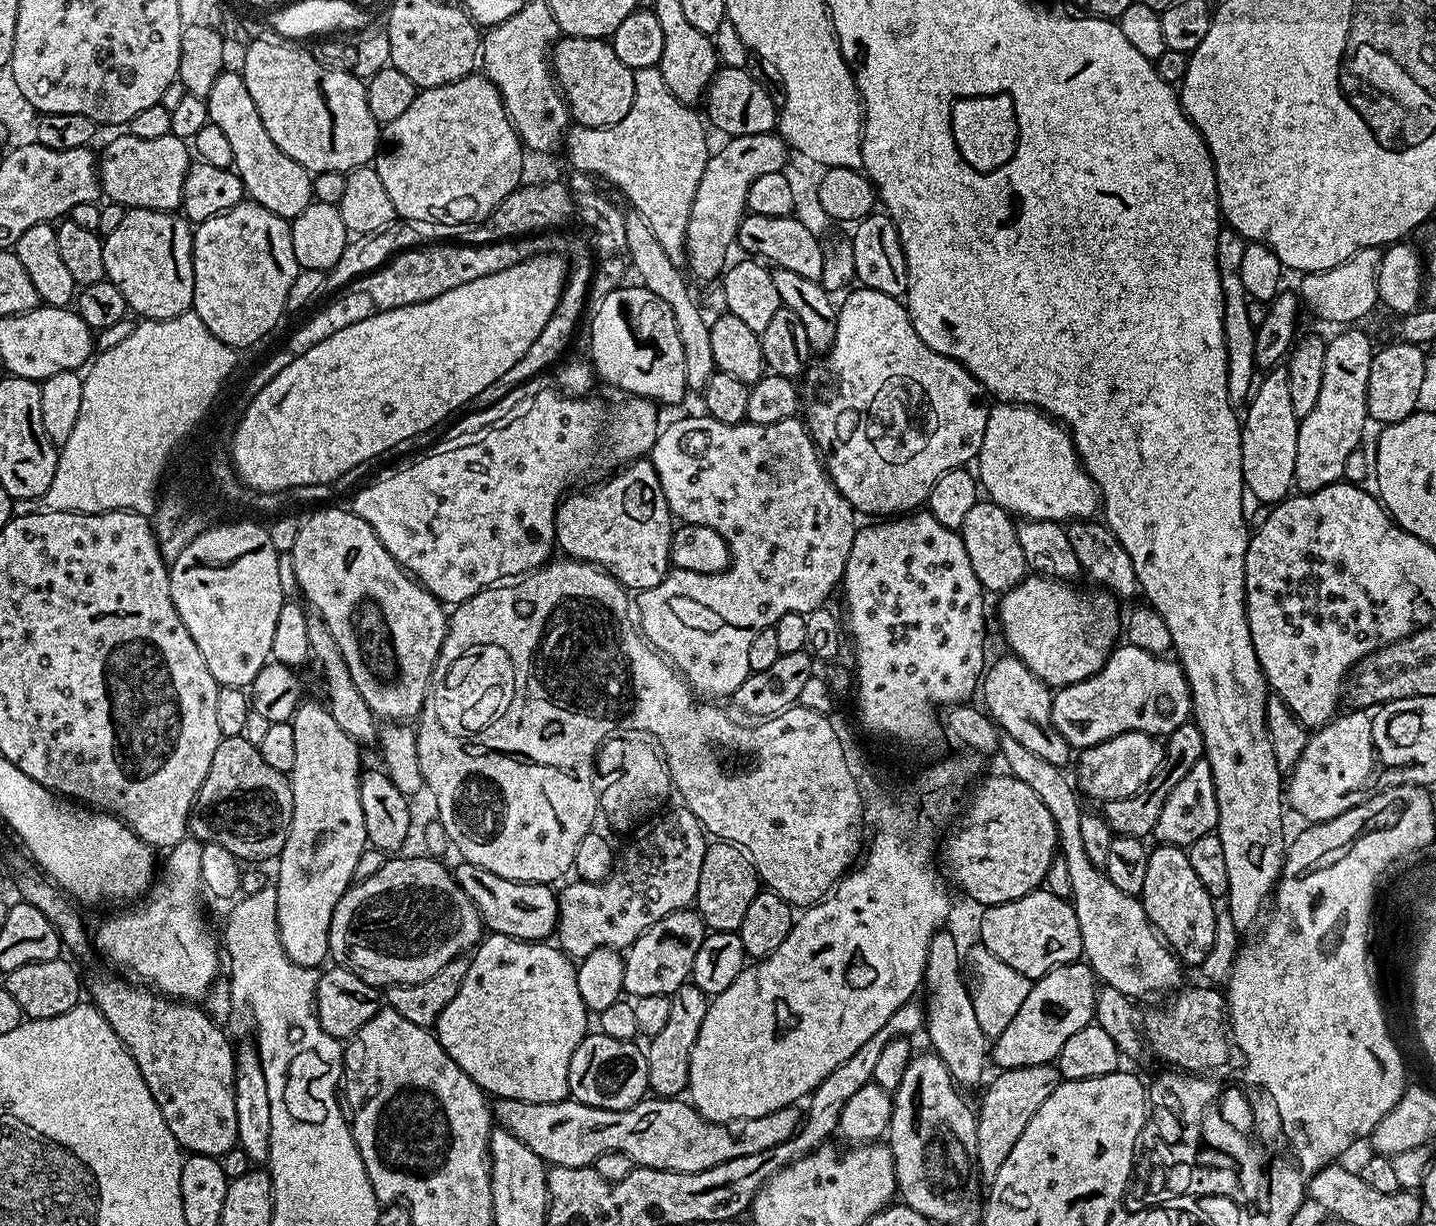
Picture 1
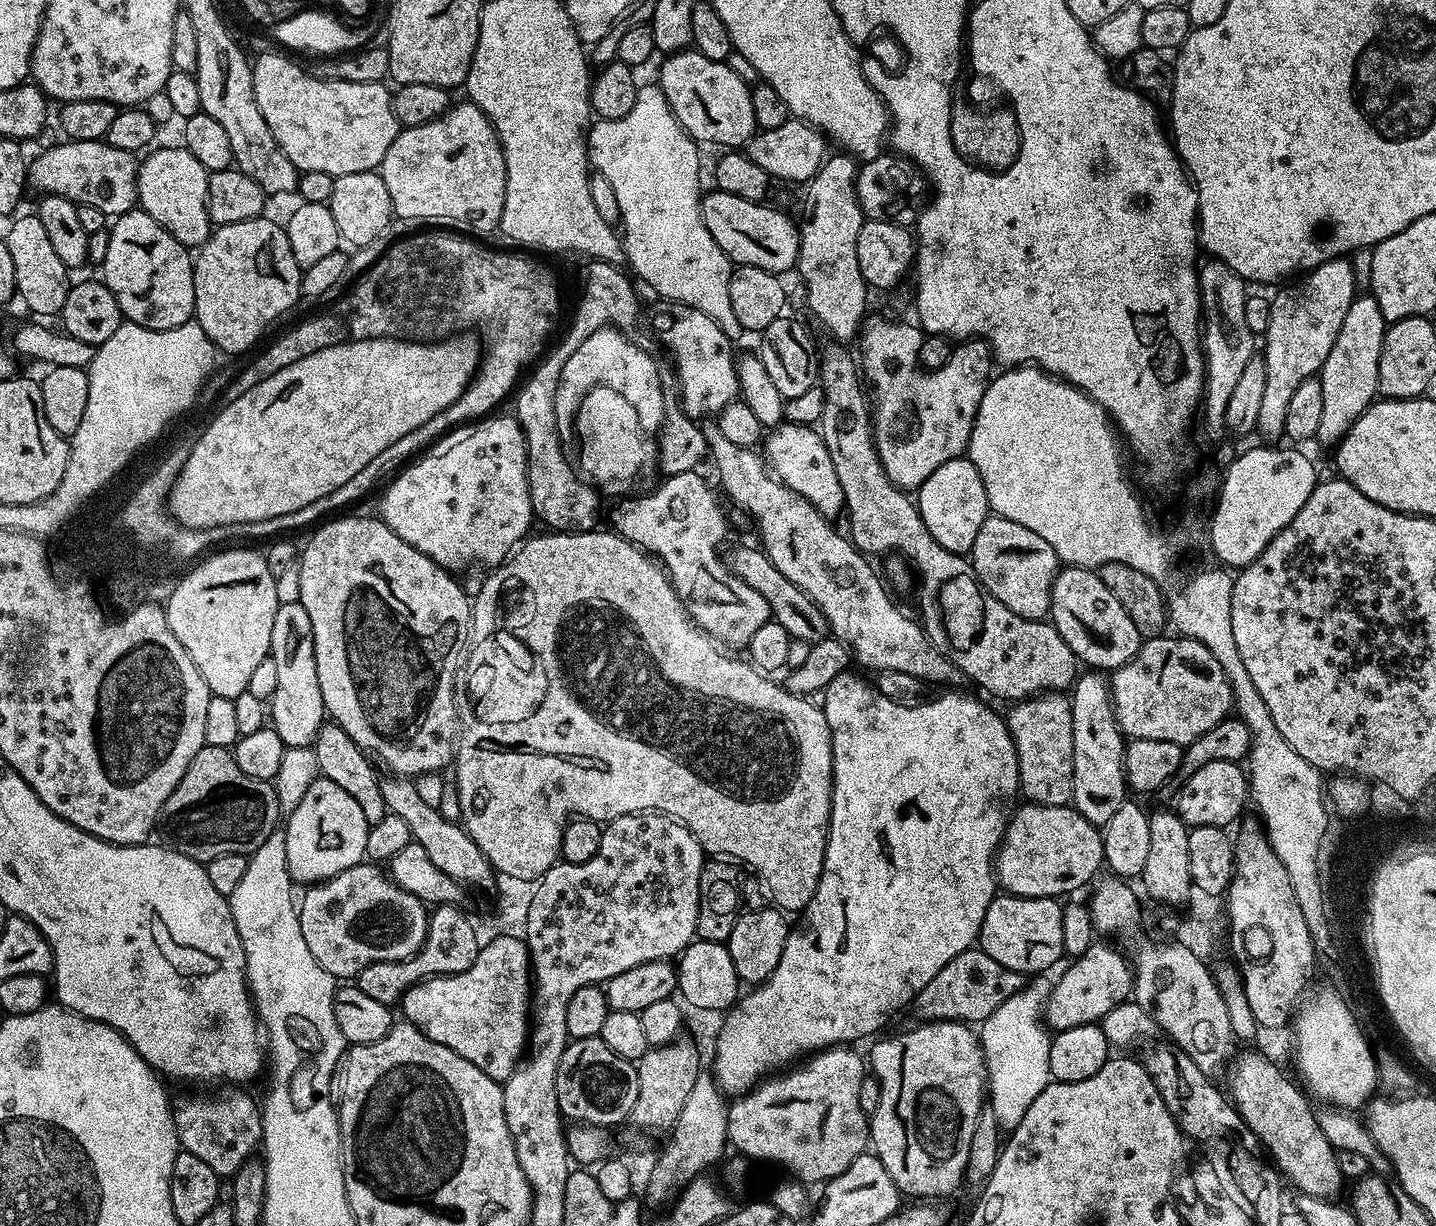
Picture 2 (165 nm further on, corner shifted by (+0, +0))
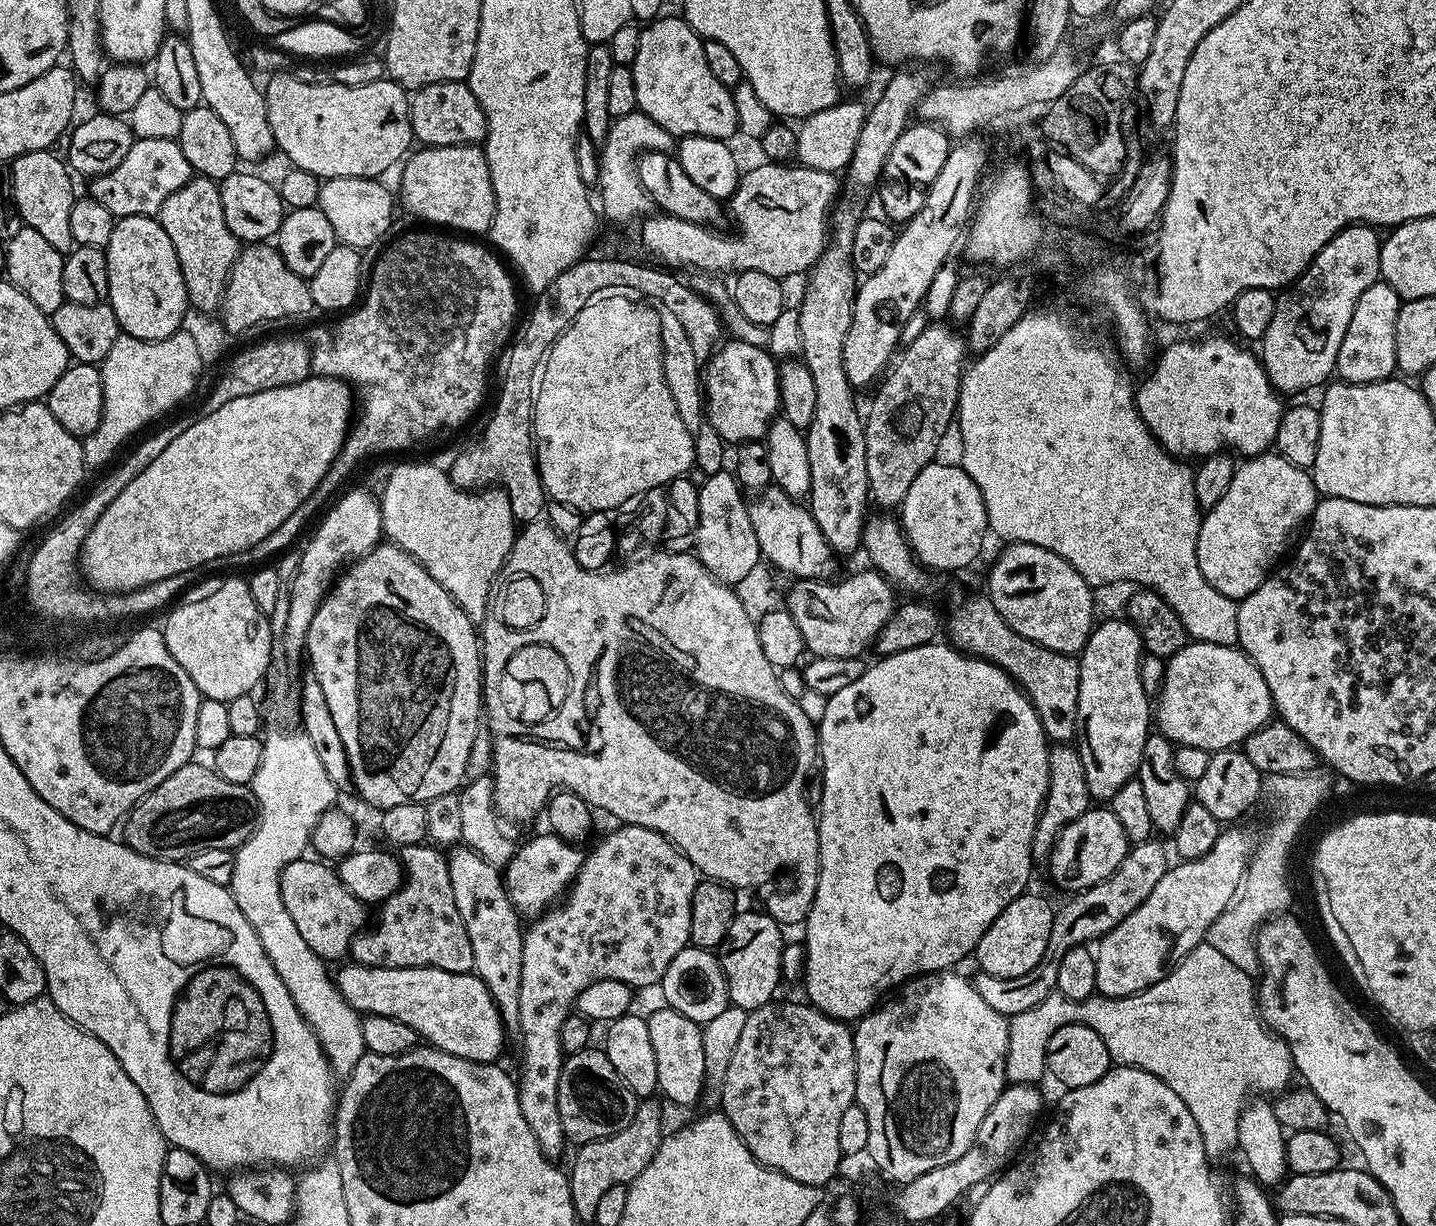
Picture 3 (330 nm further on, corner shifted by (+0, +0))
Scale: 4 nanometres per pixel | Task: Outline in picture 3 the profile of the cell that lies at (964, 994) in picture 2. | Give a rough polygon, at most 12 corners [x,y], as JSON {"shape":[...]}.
{"shape":[[1160,838],[1132,844],[1110,878],[1052,917],[1038,966],[980,972],[978,994],[1009,1018],[1056,991],[1062,958],[1099,941],[1162,882]]}

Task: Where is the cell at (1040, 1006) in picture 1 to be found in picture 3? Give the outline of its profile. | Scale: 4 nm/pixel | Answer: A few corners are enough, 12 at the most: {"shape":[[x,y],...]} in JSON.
{"shape":[[1221,831],[1100,937],[1096,991],[1163,980],[1205,943],[1254,840]]}

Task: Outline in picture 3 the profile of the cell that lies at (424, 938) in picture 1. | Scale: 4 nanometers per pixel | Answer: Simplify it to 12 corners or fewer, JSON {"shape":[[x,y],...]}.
{"shape":[[320,858],[282,870],[282,902],[322,960],[349,955],[369,909]]}

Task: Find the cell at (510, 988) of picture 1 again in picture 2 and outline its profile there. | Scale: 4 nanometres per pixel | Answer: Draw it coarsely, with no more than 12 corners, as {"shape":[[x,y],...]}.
{"shape":[[528,946],[406,990],[403,1019],[505,1081],[526,1052]]}

